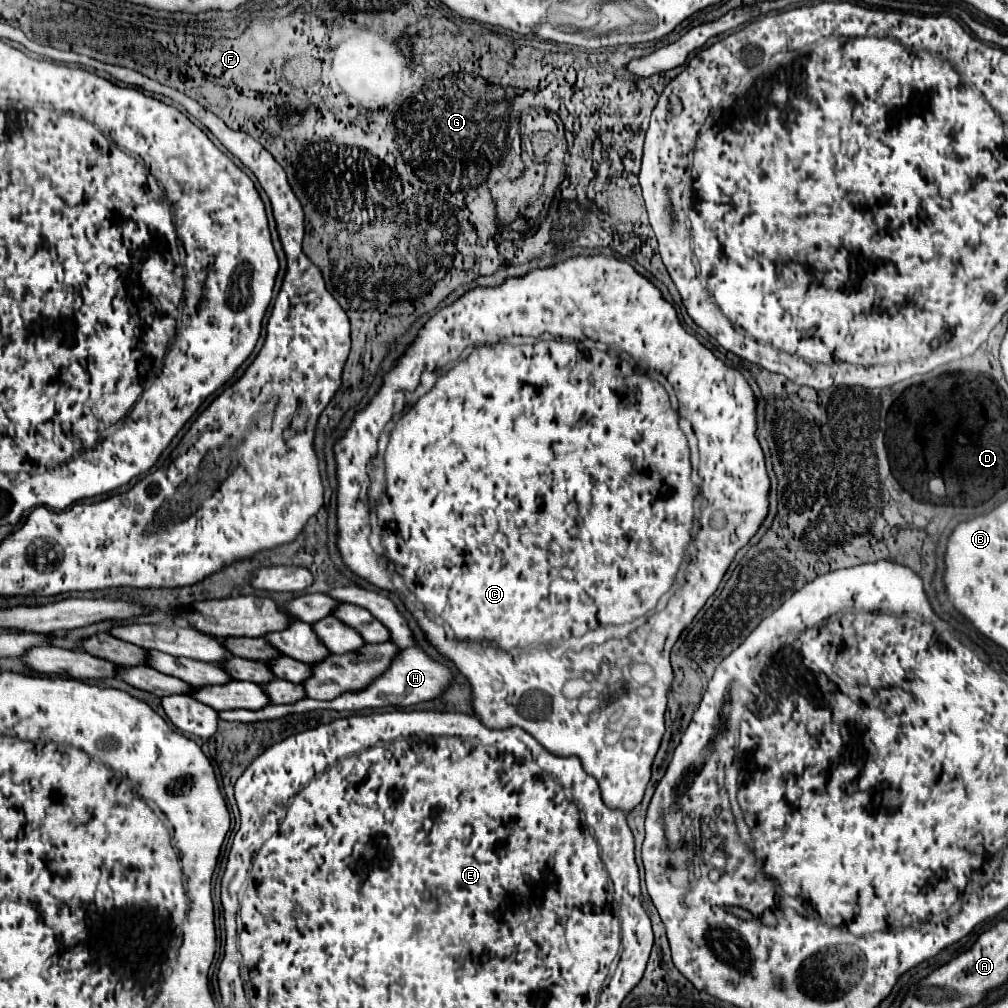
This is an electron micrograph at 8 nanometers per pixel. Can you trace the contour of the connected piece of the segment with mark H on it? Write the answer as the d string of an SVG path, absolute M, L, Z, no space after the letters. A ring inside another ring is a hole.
M408 647L402 649L390 669L386 673L382 673L380 677L376 677L368 687L360 689L360 691L346 691L336 699L330 701L316 701L316 699L300 699L292 705L266 705L264 709L258 711L248 711L248 709L232 709L232 711L220 711L218 717L224 721L244 721L244 723L254 723L254 721L270 721L270 719L278 719L290 713L306 713L306 711L314 711L314 709L334 709L334 711L360 711L360 709L378 709L378 707L388 707L388 705L400 705L400 707L408 707L408 705L416 705L420 701L430 701L434 697L438 697L446 685L452 681L452 673L440 663L430 659L422 649L418 647Z

